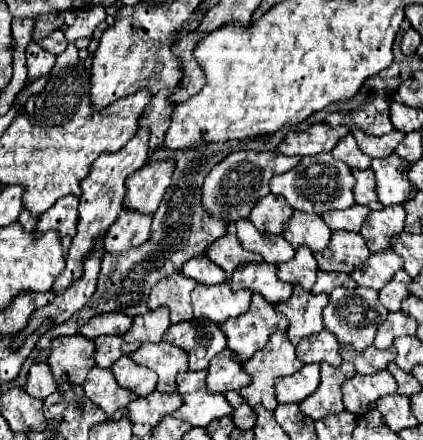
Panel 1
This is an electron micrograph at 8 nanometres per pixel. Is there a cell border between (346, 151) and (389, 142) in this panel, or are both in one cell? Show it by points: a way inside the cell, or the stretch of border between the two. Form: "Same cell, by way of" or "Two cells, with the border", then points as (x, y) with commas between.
Two cells, with the border (353, 131), (354, 137), (358, 142), (358, 147), (366, 155), (368, 155), (368, 157), (371, 157), (373, 160)

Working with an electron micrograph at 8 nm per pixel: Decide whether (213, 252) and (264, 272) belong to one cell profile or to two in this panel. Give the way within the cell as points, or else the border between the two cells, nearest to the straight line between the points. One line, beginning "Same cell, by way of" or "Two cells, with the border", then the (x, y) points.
Two cells, with the border (228, 279), (232, 276), (232, 273), (235, 272), (237, 268), (240, 268), (245, 264), (263, 262)

